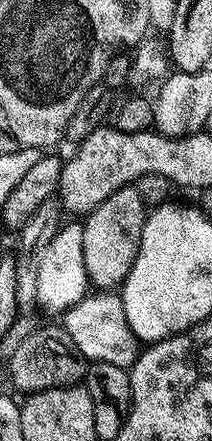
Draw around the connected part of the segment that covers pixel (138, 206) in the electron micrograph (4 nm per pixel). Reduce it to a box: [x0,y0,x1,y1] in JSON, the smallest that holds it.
[82,185,146,289]

